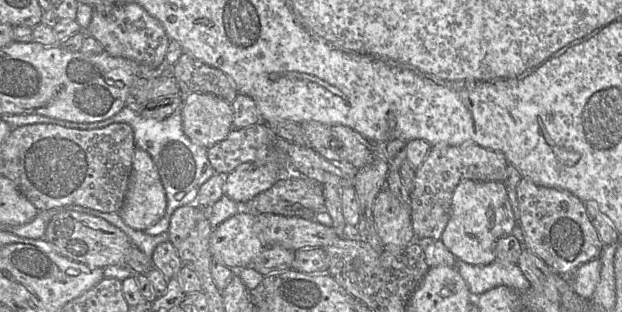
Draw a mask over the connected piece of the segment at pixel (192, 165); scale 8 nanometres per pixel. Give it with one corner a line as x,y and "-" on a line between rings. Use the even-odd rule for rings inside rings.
126,105
121,111
119,111
117,114
115,114
114,116
106,119
106,120
103,120
103,121
100,121
100,122
93,122
93,123
98,123
98,127
95,127
95,128
76,128
76,129
81,129
81,130
92,130
92,129
97,129
97,128
103,128
103,127
106,127
112,123
118,123
118,122
123,122
123,123
127,123
128,125
131,126
132,130
133,130
133,133
134,133
134,141
135,141
135,145
136,147
139,147
140,149
146,151
152,158
157,170
158,170
158,173
159,173
159,176
160,176
160,180
161,180
161,183
162,183
162,186
163,186
163,189
165,191
165,196
166,196
166,208
165,208
165,212
164,212
164,215
162,216
162,218
156,223
154,224
153,226
147,228
144,230
144,232
148,235
151,235
151,236
156,236
156,235
159,235
161,233
167,233
168,231
168,228
169,228
169,223
170,223
170,217
172,215
172,213
179,207
181,206
186,206
186,205
191,205
191,204
194,204
196,202
196,198
197,198
197,194
198,194
198,190
200,188
200,186
206,182
210,177
212,177
216,171
212,168
209,160
208,160
208,157
207,157
207,148
205,147
202,147
202,146
199,146
195,143
193,143
184,133
183,131
183,127
182,127
182,115
181,115
181,109
178,108
176,109
171,115
169,115
168,117
166,117
165,119
163,120
156,120
156,119
152,119
152,118
144,118
142,117
139,112
138,112
138,106
130,106
130,105
-
178,192
183,192
184,193
184,196
182,197
181,200
176,200
175,199
175,195
176,193

